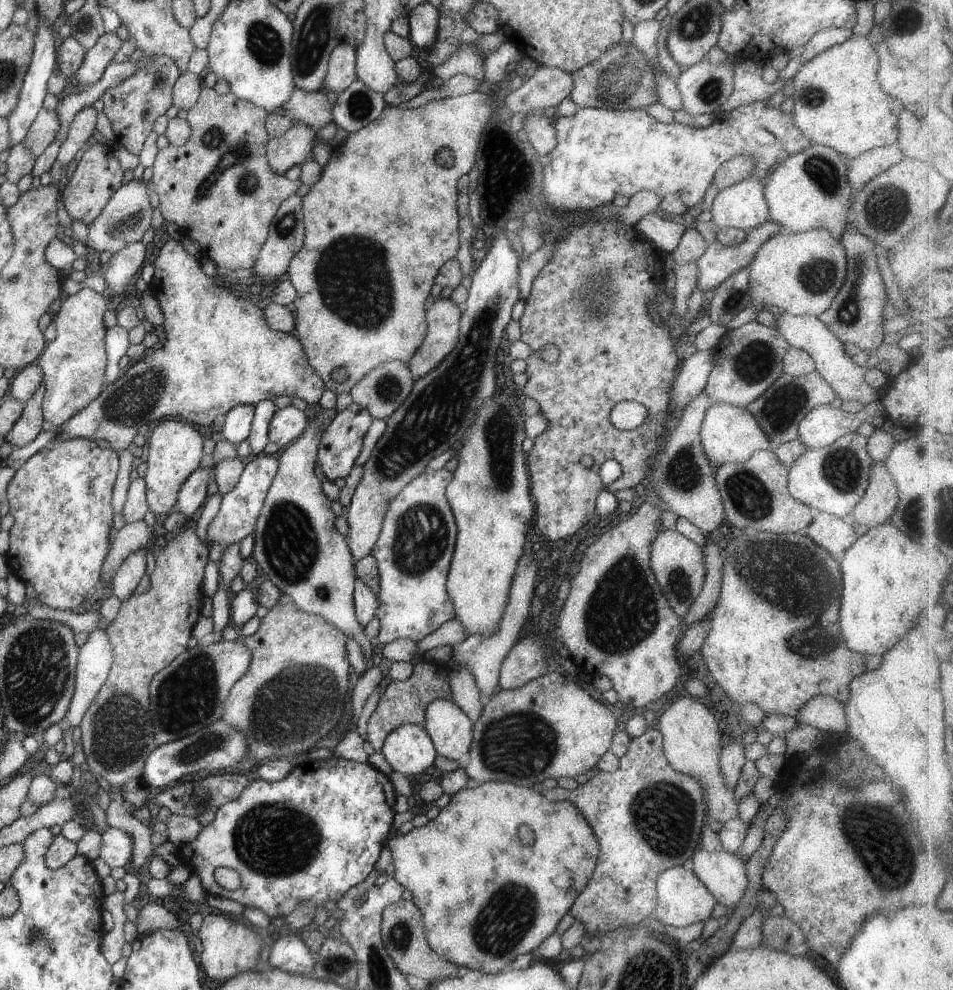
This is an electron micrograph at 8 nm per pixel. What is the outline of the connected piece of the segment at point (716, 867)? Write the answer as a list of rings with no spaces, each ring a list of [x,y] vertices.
[[[695,850],[690,856],[691,868],[712,897],[726,907],[743,896],[748,878],[744,862],[726,851]]]

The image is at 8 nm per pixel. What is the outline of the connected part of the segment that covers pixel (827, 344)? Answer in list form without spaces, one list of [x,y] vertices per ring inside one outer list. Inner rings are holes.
[[[779,312],[776,317],[775,329],[789,343],[790,347],[801,349],[811,355],[816,371],[829,383],[836,393],[836,397],[844,400],[857,400],[866,405],[868,402],[879,399],[879,392],[873,390],[864,379],[869,370],[867,365],[858,366],[843,351],[843,343],[815,316],[797,315]]]

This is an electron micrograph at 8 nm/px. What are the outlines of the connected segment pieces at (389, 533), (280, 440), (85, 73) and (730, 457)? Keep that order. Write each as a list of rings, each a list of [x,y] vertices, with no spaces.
[[[426,468],[388,502],[379,536],[370,552],[377,561],[379,606],[375,617],[379,619],[380,627],[376,638],[381,644],[396,638],[408,638],[416,643],[454,616],[453,605],[446,593],[447,570],[457,534],[456,522],[444,493],[451,479],[450,471]]]
[[[293,405],[278,408],[268,424],[268,442],[284,448],[302,433],[307,421],[303,411],[295,409]]]
[[[104,32],[99,36],[95,44],[85,51],[82,63],[74,72],[75,82],[79,82],[85,87],[97,82],[121,44],[123,41],[115,35],[115,32]]]
[[[713,403],[704,414],[700,424],[700,443],[705,456],[716,467],[723,463],[742,463],[757,449],[769,449],[766,434],[760,429],[753,415],[746,408],[727,403]]]

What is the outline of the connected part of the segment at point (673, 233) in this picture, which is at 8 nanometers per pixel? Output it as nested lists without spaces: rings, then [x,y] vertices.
[[[657,212],[644,214],[633,226],[633,229],[657,248],[660,253],[669,253],[677,246],[685,227],[657,216]]]

